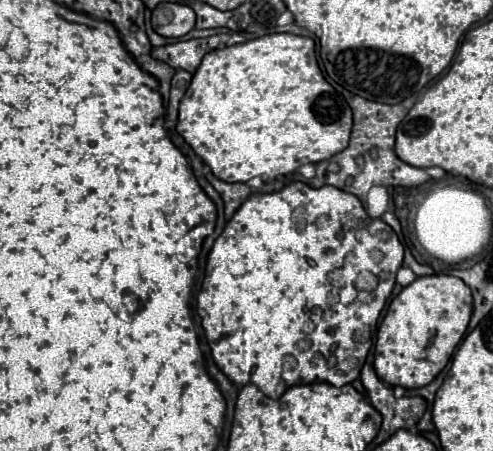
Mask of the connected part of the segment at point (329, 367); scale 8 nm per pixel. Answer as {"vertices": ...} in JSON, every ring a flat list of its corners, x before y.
{"vertices":[[290,182,282,190,272,192,272,194,250,194,244,200,244,204,234,212,234,216,226,224,224,232,216,238,216,242,208,254,206,278,202,284,202,292,198,294,196,310,202,318,202,326,206,330,206,338,212,348,214,362,234,384,238,384,238,386,256,384,270,398,278,398,280,394,286,392,288,386,310,384,314,380,318,380,318,382,326,380,334,386,344,386,344,384,354,382,360,376,360,370,362,370,368,350,372,346,372,334,376,332,380,312,396,284,396,272,402,266,402,258,404,258,404,248,402,248,396,232,384,220,370,218,364,210,362,202,350,192,344,192,344,190,328,186,328,184,322,188,312,188,306,182]]}

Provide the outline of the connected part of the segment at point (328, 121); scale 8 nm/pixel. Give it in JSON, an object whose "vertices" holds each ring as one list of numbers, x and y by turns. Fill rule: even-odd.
{"vertices":[[268,34,262,38,254,38,242,44,234,44,234,46,224,46,224,48,216,48,212,52,208,52,200,66,196,68,192,82,180,102,180,116,178,116,178,124,176,124,178,134,192,146,192,150,210,166,212,174,224,182,248,182,254,176,260,176,262,180,274,180,278,176,290,174,294,170,298,170,304,164,316,164,320,160,332,158,334,154,342,152,346,148,346,142,350,140,350,130,352,130,352,110,346,104,346,100,324,80,318,60,316,60,316,48,314,48,314,40,306,38,306,36,296,36,296,34]]}

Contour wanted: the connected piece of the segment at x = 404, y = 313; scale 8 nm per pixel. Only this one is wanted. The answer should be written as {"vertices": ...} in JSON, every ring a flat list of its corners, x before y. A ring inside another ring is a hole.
{"vertices":[[420,276,408,284,388,306,378,328,374,370,378,378,392,386,422,388,430,384,448,364,472,316,470,288,454,276]]}

